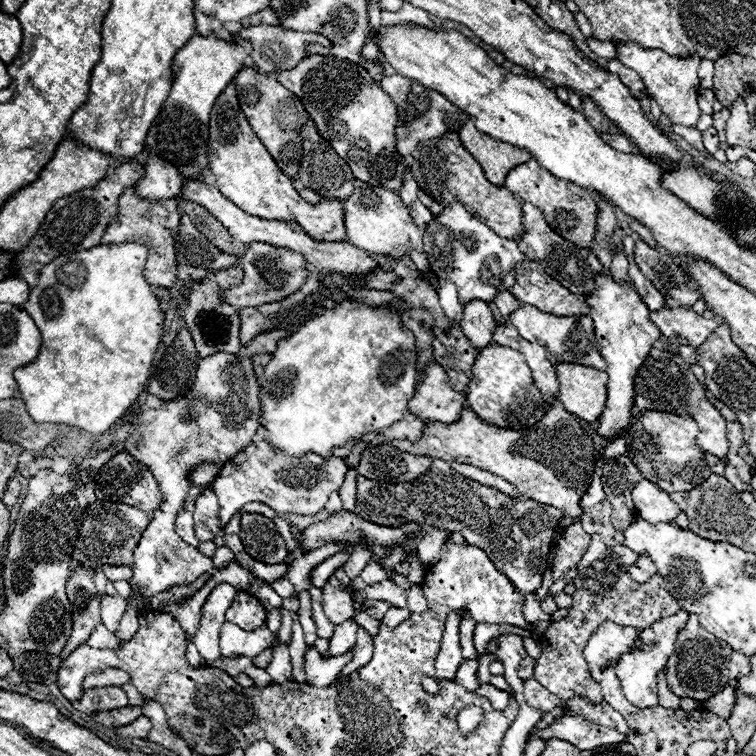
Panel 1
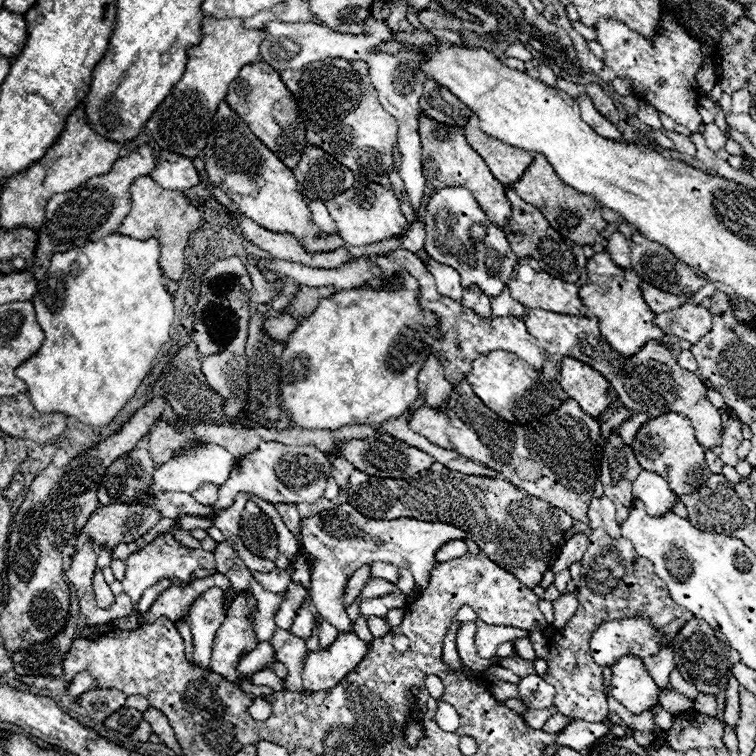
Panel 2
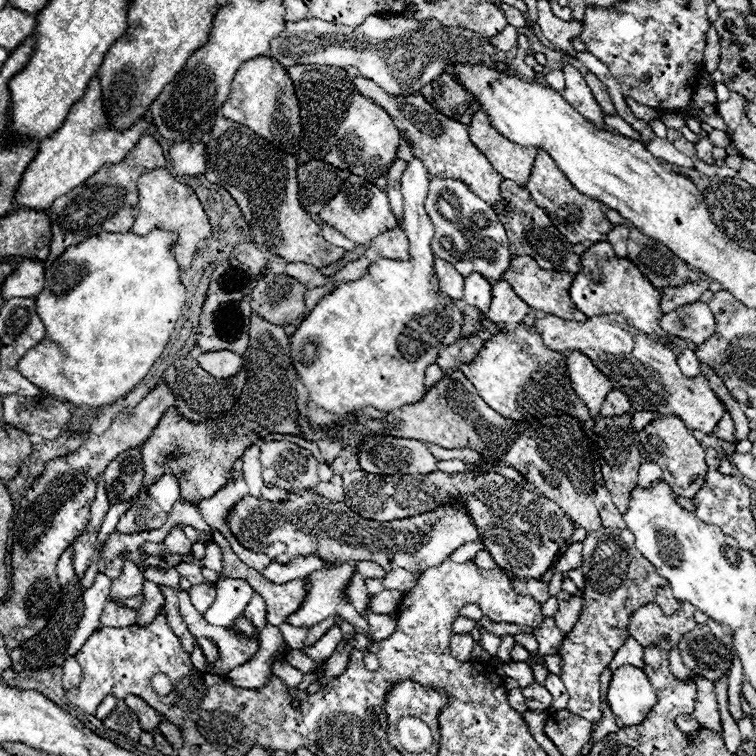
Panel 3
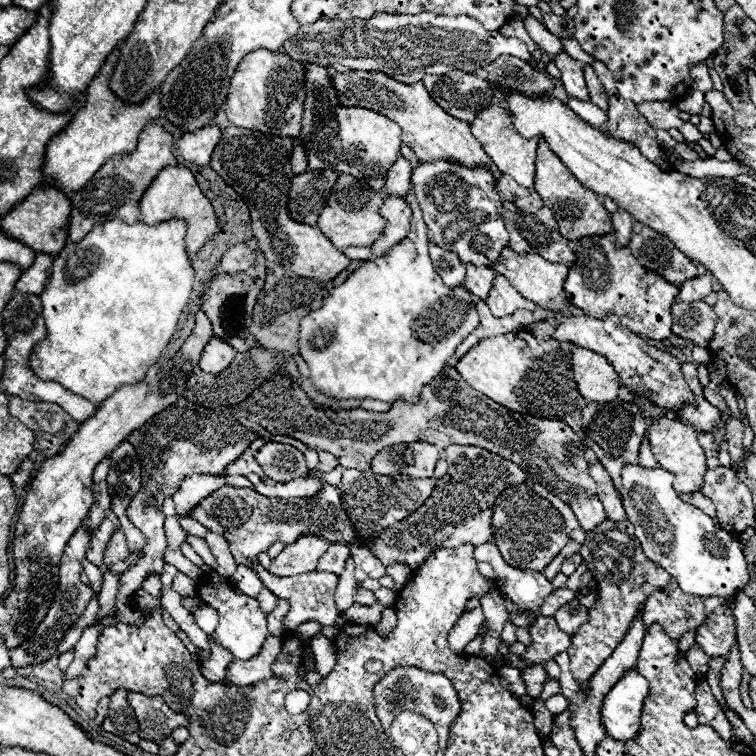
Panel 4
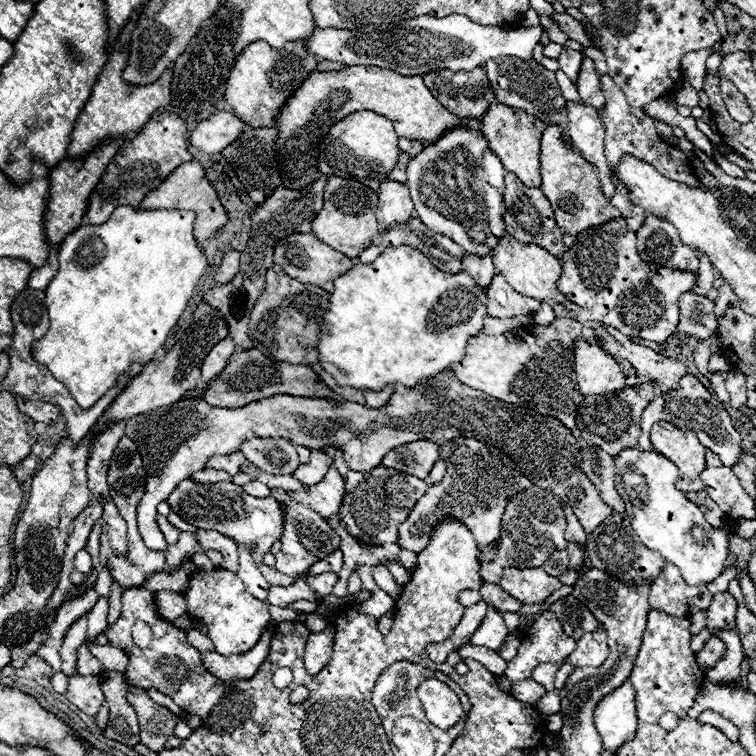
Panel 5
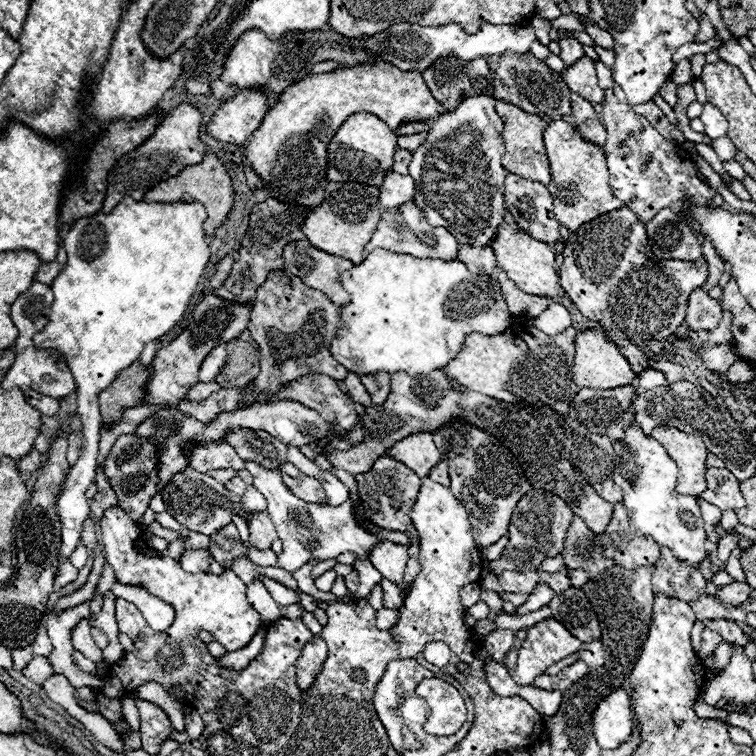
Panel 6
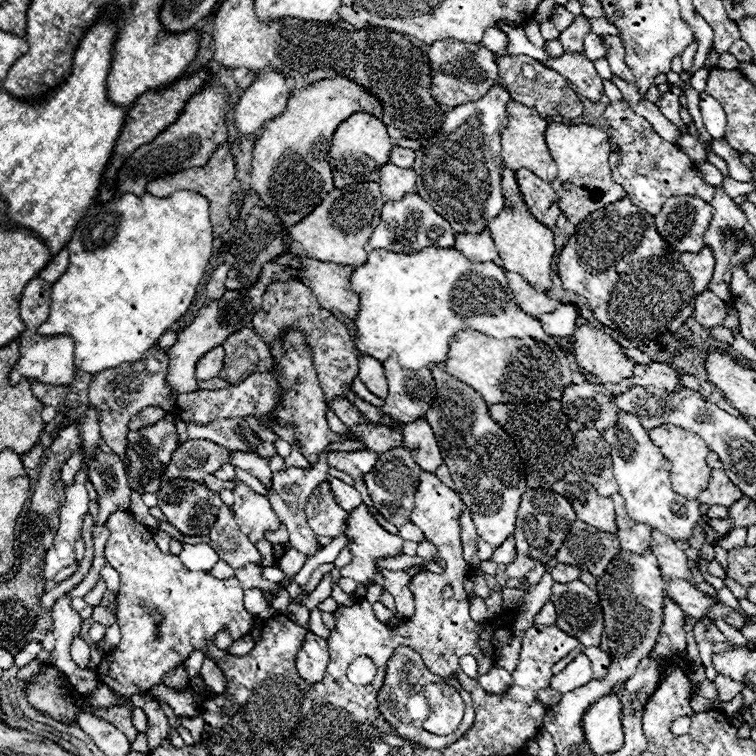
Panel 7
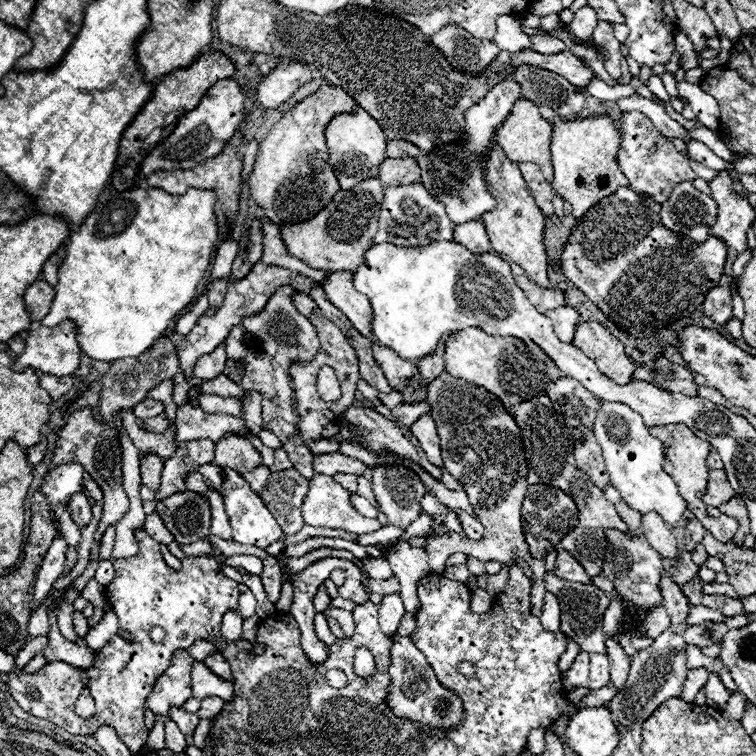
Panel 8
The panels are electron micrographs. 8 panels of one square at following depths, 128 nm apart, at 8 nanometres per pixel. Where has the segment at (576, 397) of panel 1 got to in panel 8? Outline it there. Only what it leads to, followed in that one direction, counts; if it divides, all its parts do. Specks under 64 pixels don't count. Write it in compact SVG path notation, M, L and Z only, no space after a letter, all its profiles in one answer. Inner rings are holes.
M580 322L572 344L594 360L602 374L614 378L614 382L628 384L632 380L636 364L626 356L622 342L598 322Z

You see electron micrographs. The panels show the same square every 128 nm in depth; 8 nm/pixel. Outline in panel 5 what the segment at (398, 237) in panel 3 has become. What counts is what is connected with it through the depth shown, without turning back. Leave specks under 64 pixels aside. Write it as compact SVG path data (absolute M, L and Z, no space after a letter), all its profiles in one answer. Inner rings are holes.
M384 180L378 190L378 200L376 218L382 230L388 230L394 222L406 222L406 218L412 218L414 214L410 188L406 184Z

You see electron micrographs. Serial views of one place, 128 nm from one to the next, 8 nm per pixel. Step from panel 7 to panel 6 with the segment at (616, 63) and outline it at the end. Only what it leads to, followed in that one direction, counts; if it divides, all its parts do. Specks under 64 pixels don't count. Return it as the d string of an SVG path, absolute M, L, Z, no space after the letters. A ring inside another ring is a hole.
M590 25L586 27L586 32L598 46L606 48L606 50L614 50L614 38L610 32L602 30L598 25Z

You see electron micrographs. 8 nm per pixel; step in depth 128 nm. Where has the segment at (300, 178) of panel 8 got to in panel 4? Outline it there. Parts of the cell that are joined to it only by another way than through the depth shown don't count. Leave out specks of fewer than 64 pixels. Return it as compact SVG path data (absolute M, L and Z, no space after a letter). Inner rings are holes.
M350 70L346 74L334 72L332 84L338 96L338 102L342 106L362 106L370 108L378 114L384 114L386 118L392 118L402 128L402 142L408 144L420 162L430 158L454 158L458 162L466 162L466 166L474 164L486 164L494 168L490 156L486 156L484 148L478 144L478 140L470 132L470 124L464 120L458 120L444 112L426 92L426 86L422 82L416 84L402 84L384 72L364 72L364 70ZM294 138L294 148L292 148L292 156L290 156L290 166L292 166L292 172L298 176L298 174L304 174L308 170L308 158L306 158L306 148L304 144L300 142L300 138Z

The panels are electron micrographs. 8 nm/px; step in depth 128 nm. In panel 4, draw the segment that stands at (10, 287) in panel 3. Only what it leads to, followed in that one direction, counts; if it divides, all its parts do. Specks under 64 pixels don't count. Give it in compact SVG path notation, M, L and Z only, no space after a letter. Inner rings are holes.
M38 254L36 262L32 268L24 270L20 280L16 282L16 292L26 292L26 294L40 294L52 274L52 256L50 254Z

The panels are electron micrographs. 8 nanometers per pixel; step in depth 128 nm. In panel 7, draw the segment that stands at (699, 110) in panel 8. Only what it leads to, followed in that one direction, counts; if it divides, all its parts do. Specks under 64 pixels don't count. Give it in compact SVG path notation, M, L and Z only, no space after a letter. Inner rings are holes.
M702 92L700 94L700 112L702 112L702 120L704 120L708 134L712 138L724 138L726 114L724 114L720 102L716 98L712 98L710 94Z

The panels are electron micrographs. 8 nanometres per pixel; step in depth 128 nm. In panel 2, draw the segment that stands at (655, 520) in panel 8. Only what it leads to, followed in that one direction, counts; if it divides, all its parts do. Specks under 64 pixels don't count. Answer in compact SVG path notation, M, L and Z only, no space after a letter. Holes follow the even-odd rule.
M632 616L622 620L604 622L590 640L590 652L598 666L614 664L624 654L654 656L664 648L664 638L658 634L658 628L650 624L648 616Z

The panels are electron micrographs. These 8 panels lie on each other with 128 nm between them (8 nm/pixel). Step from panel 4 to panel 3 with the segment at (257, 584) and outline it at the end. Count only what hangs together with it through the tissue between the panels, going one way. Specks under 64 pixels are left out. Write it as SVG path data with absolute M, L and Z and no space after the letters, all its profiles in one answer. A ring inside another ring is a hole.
M220 578L216 584L216 600L204 612L204 620L214 626L230 626L232 620L246 608L254 590L246 580Z

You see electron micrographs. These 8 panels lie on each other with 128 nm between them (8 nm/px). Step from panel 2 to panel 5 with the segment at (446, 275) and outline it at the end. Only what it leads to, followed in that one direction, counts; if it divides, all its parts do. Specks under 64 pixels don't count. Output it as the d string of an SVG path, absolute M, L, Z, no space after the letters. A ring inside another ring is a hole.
M410 218L408 222L404 222L400 226L396 224L394 228L380 232L372 240L372 246L368 246L358 256L358 260L362 264L372 262L386 248L398 248L398 246L418 248L426 258L430 258L430 262L434 262L434 266L438 266L450 274L462 270L462 254L464 254L462 246L458 246L444 234L434 234L418 218Z

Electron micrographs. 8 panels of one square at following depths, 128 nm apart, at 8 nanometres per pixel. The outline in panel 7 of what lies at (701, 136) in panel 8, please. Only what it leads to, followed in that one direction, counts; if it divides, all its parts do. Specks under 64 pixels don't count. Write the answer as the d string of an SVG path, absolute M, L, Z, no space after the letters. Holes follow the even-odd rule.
M672 84L670 90L658 98L656 106L658 106L658 110L680 130L680 134L688 134L688 126L682 122L682 118L680 118L680 114L678 114L678 110L680 110L680 100L678 100L678 96L680 96L680 94L682 94L682 90Z

